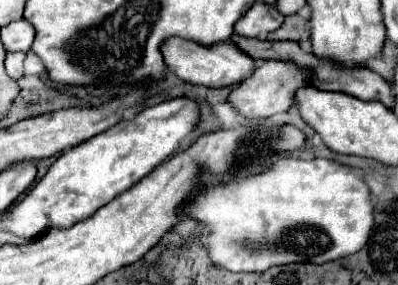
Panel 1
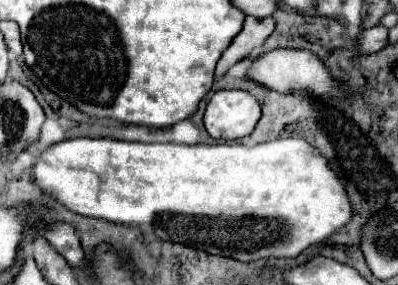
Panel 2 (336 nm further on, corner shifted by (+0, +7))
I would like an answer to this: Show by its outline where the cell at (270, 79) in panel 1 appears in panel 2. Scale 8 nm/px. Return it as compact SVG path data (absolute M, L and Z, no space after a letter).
M215 92L205 110L205 128L209 136L237 140L249 136L261 118L261 106L249 92Z

